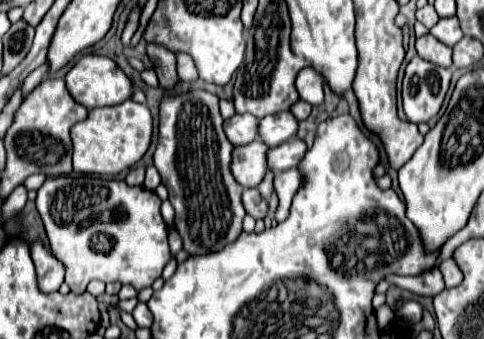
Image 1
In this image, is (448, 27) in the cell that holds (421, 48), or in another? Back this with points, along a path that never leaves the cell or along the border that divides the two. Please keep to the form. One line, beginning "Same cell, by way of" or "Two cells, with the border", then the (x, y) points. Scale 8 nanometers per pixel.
Two cells, with the border (429, 33), (434, 38), (437, 38), (440, 42), (442, 42), (442, 44), (445, 44), (446, 46), (453, 48)

